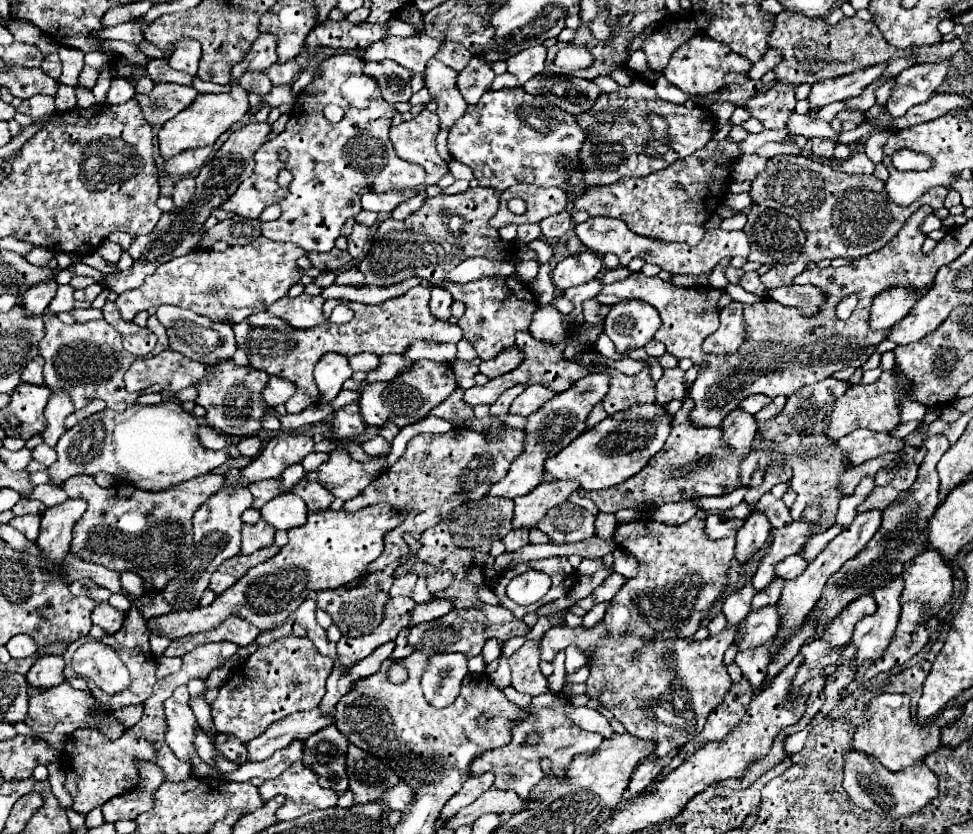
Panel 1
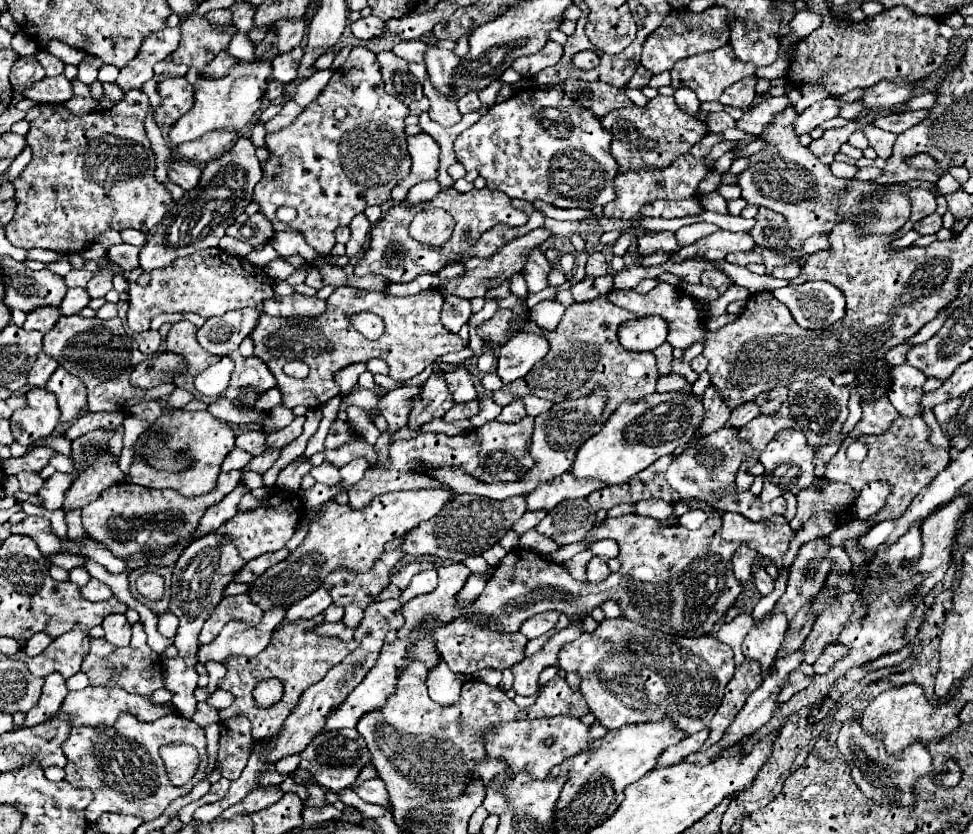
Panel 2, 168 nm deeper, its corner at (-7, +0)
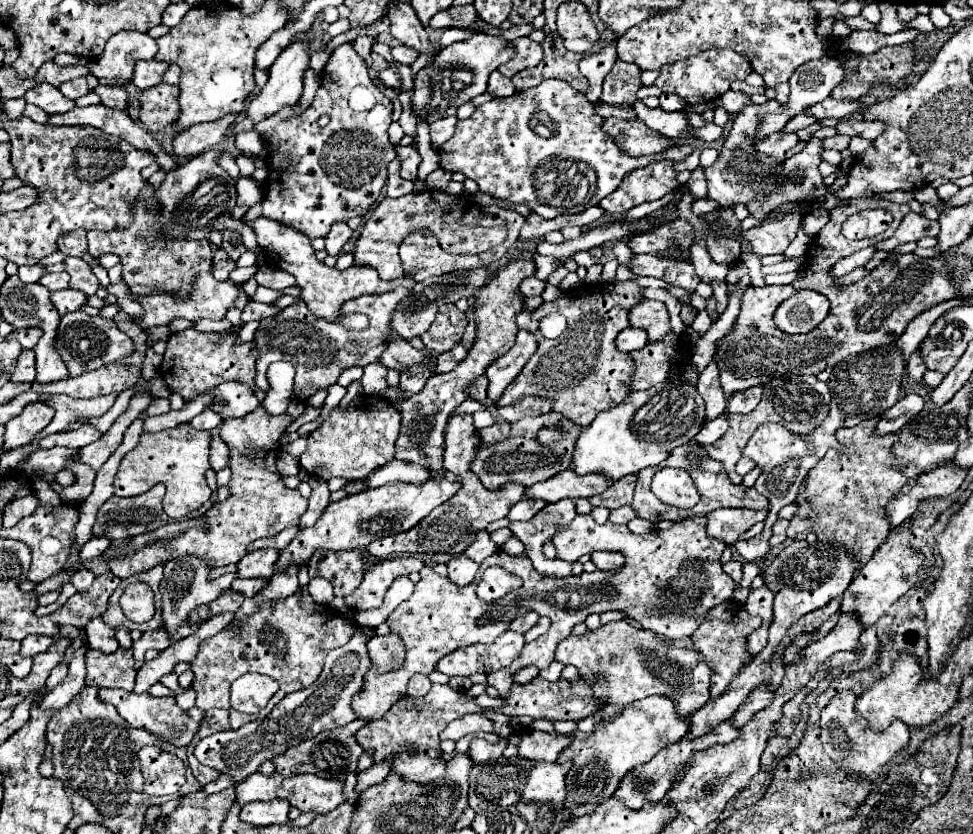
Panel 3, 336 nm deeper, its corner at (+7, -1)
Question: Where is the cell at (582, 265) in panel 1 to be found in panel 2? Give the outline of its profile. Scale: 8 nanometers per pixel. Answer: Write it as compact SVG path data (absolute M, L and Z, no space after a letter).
M593 252L593 254L589 256L589 260L587 260L585 274L589 274L589 276L597 278L597 276L605 276L605 274L607 274L607 270L609 270L609 266L607 266L605 256L603 256L601 252Z

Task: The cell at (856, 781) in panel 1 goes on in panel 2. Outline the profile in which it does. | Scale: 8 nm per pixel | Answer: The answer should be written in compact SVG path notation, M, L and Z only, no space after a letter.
M847 720L843 722L839 736L837 736L837 748L845 756L851 776L859 790L869 798L875 800L881 806L907 806L915 802L913 784L915 778L921 778L923 774L931 772L931 754L927 752L927 746L923 742L911 742L909 748L897 754L885 752L881 736L873 736L865 732L859 724L859 720Z

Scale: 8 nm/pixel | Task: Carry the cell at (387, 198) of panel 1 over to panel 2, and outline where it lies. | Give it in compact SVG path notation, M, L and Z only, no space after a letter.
M421 132L419 136L409 136L409 156L413 160L411 172L391 192L391 198L395 202L405 200L405 196L407 196L411 186L415 186L415 184L419 184L423 180L437 178L439 146L437 146L437 142L429 134Z

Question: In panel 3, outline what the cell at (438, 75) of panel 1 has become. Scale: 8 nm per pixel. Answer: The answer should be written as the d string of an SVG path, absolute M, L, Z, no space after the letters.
M393 1L393 5L389 5L387 17L391 21L391 35L395 39L399 39L407 47L413 47L419 53L429 51L431 43L429 43L427 31L421 25L421 21L419 21L411 3Z

